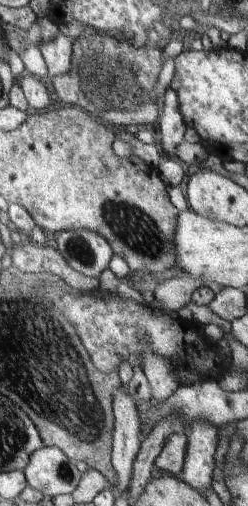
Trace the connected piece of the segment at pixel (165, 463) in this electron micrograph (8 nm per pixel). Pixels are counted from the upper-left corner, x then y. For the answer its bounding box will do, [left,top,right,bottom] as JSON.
[155,432,189,477]

